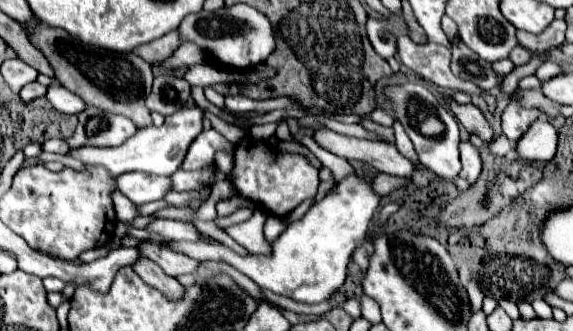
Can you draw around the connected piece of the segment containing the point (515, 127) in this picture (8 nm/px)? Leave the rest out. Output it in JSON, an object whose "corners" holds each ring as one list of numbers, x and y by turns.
{"corners":[[512,94,508,106,502,114,502,132,512,140,512,144,516,144,520,140,520,136,530,128,530,124,540,118,540,114,542,114,540,110,524,108,518,102,518,94]]}

